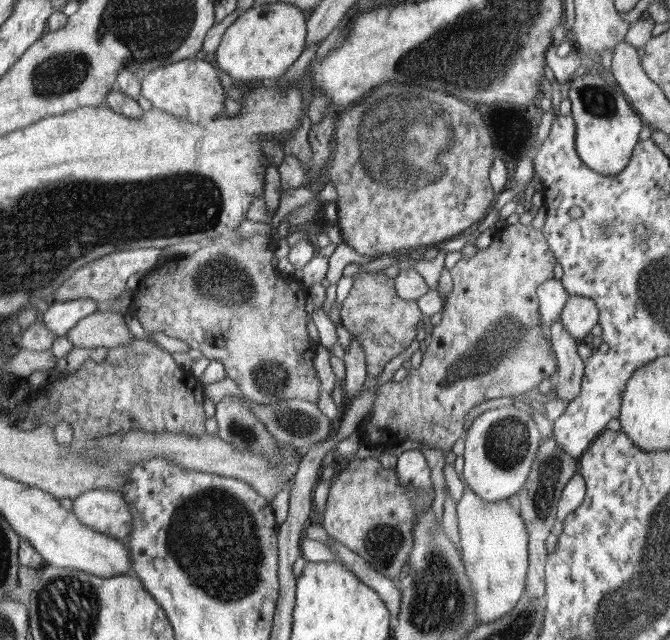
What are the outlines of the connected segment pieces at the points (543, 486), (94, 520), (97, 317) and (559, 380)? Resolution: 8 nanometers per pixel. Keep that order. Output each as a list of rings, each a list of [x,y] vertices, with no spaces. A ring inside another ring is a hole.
[[[554,434],[542,438],[542,446],[534,456],[533,466],[530,466],[529,478],[516,494],[520,501],[519,514],[529,535],[529,569],[528,581],[525,583],[525,594],[532,598],[544,598],[544,570],[546,566],[546,540],[552,532],[552,526],[557,520],[557,504],[562,489],[578,470],[578,459],[568,456],[564,448],[556,442]]]
[[[96,489],[73,500],[72,512],[82,524],[101,534],[120,539],[130,536],[133,514],[121,491]]]
[[[110,310],[105,312],[96,311],[87,318],[79,320],[74,328],[66,332],[65,336],[78,348],[96,348],[97,346],[104,346],[108,349],[126,346],[126,344],[134,342],[135,338],[134,334],[128,329],[124,317]]]
[[[560,320],[554,321],[550,330],[557,360],[557,372],[554,375],[556,393],[560,399],[570,402],[580,394],[585,373],[585,363],[576,352],[579,341],[570,335]]]

